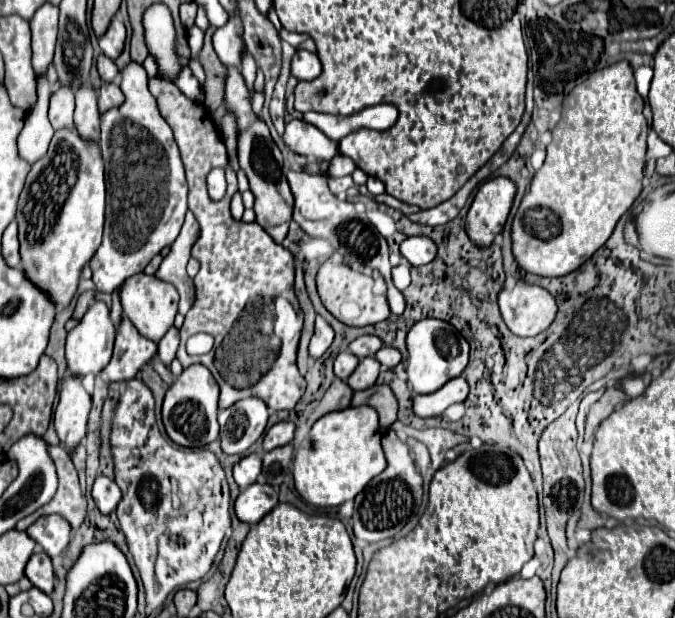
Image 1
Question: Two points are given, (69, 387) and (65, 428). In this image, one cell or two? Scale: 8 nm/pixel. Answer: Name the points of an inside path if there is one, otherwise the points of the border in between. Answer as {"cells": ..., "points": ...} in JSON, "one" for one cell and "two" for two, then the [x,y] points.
{"cells":"one","points":[[71,407]]}

